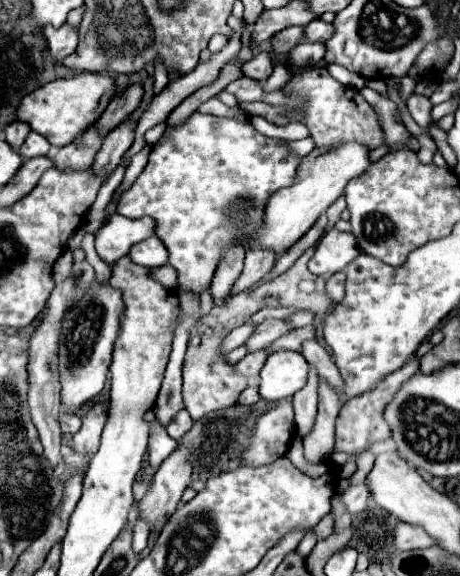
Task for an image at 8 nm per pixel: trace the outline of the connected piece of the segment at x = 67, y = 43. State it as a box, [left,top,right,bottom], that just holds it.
[44,24,78,60]

